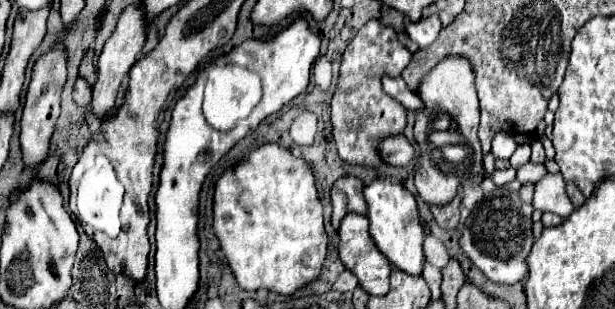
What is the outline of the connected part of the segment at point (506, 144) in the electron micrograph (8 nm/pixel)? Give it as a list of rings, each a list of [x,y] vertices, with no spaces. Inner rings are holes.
[[[499,132],[495,138],[493,138],[493,156],[495,158],[505,158],[505,160],[509,160],[511,158],[511,154],[515,152],[515,148],[517,148],[517,142],[515,142],[515,138],[513,138],[513,134],[509,134],[509,132]]]

